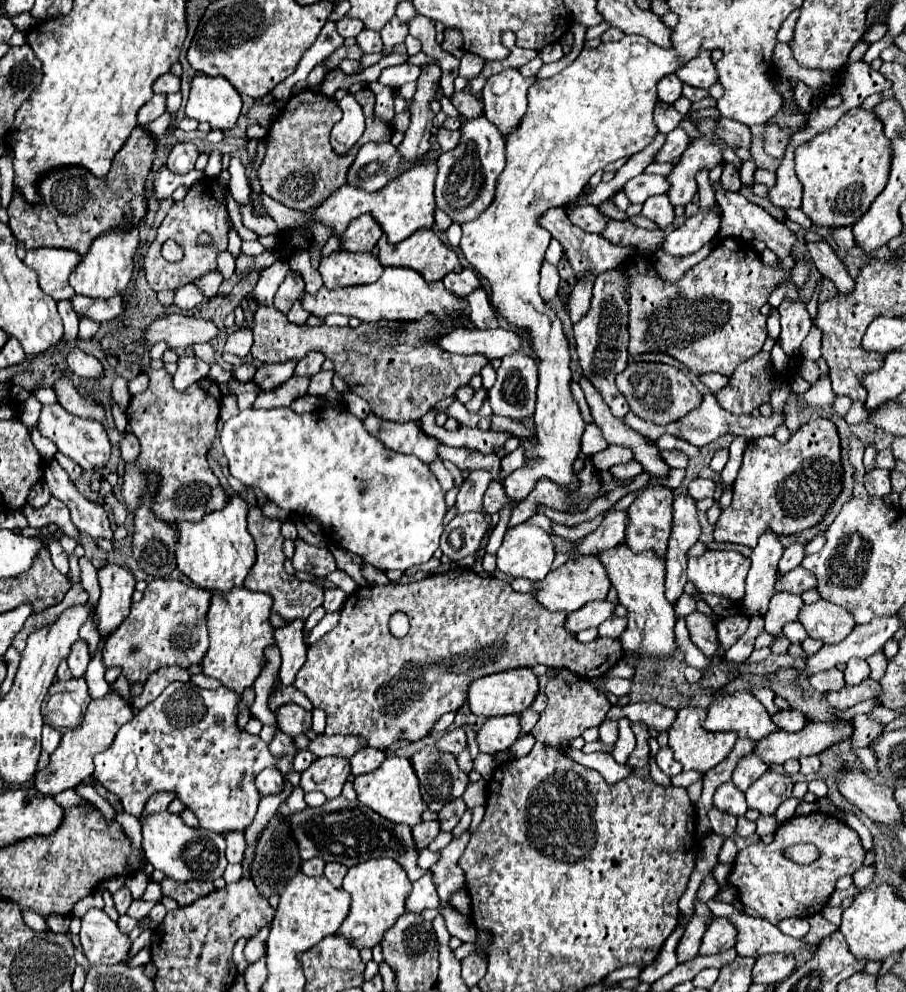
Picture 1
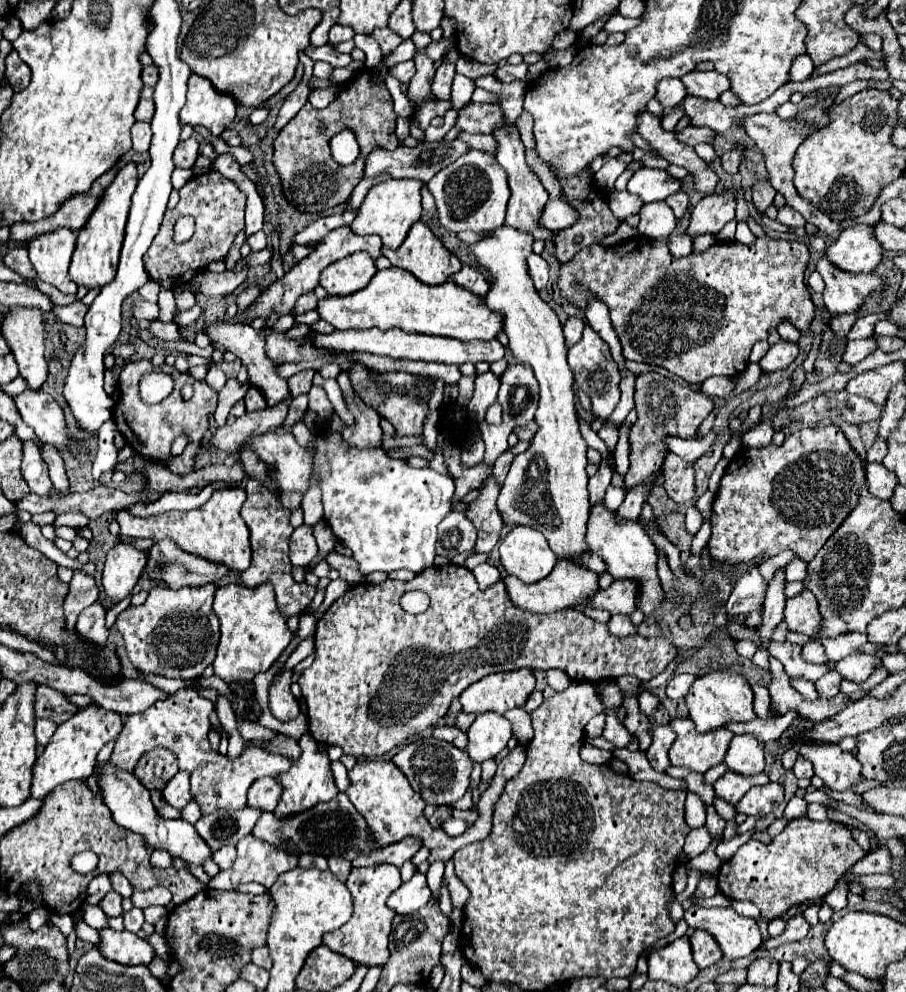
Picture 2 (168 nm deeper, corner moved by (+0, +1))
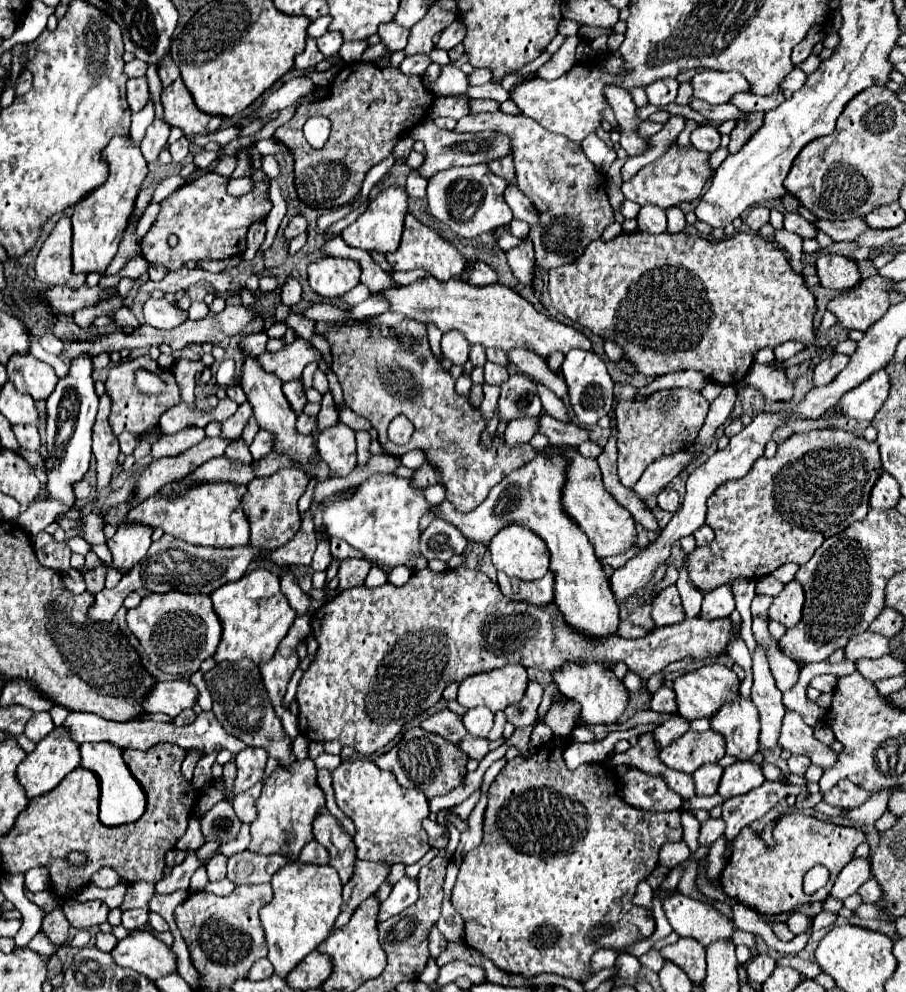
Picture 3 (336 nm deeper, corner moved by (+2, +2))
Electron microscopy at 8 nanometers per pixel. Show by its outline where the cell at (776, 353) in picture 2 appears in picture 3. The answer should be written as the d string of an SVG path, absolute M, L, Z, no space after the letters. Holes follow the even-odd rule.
M753 363L745 383L759 389L765 399L771 401L789 401L793 397L793 383L785 375L785 367L781 363Z

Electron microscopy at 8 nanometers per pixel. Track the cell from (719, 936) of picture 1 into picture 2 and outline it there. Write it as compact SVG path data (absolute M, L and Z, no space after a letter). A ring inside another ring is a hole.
M695 930L691 934L689 942L691 942L691 950L693 950L693 960L699 966L699 970L709 968L711 964L721 960L721 956L723 956L717 950L717 944L713 942L713 938L709 938L709 934L705 934L705 930Z

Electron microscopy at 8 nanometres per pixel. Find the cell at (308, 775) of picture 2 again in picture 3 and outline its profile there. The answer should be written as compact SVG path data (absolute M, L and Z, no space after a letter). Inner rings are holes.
M297 759L295 765L287 769L277 767L271 777L263 783L261 797L257 801L259 817L251 823L251 845L249 851L255 853L279 853L289 859L297 859L303 845L313 839L313 817L317 817L319 809L325 805L325 793L317 783L317 767L311 759Z

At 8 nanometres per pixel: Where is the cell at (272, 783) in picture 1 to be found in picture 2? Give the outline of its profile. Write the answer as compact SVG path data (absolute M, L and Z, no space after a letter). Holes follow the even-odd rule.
M259 778L249 788L247 806L259 808L263 812L273 812L279 796L281 796L281 786L277 786L277 782L273 782L273 778Z

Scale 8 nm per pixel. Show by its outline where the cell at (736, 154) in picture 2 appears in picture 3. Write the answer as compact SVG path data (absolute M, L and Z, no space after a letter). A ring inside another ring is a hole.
M749 113L745 121L739 121L737 127L731 131L731 141L729 141L729 153L737 153L749 139L751 135L763 125L763 115L765 113Z

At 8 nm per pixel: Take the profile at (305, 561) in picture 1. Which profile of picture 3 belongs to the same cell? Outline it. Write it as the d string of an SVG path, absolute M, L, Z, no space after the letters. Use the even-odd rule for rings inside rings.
M343 559L339 563L339 589L351 589L357 585L363 585L367 573L371 569L371 563L365 559Z

